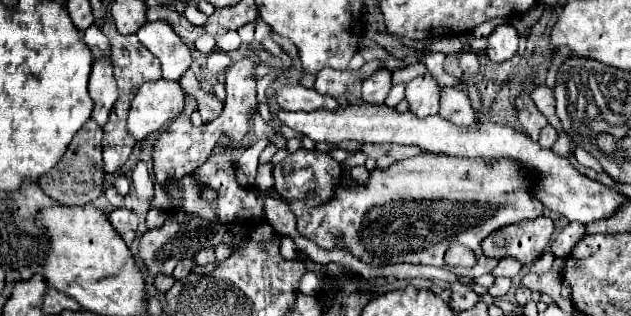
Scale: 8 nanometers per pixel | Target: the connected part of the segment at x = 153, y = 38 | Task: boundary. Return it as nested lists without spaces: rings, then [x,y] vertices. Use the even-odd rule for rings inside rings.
[[[166,21],[146,23],[138,29],[136,35],[142,41],[142,45],[162,61],[164,79],[178,81],[180,75],[186,69],[190,69],[190,49]]]

